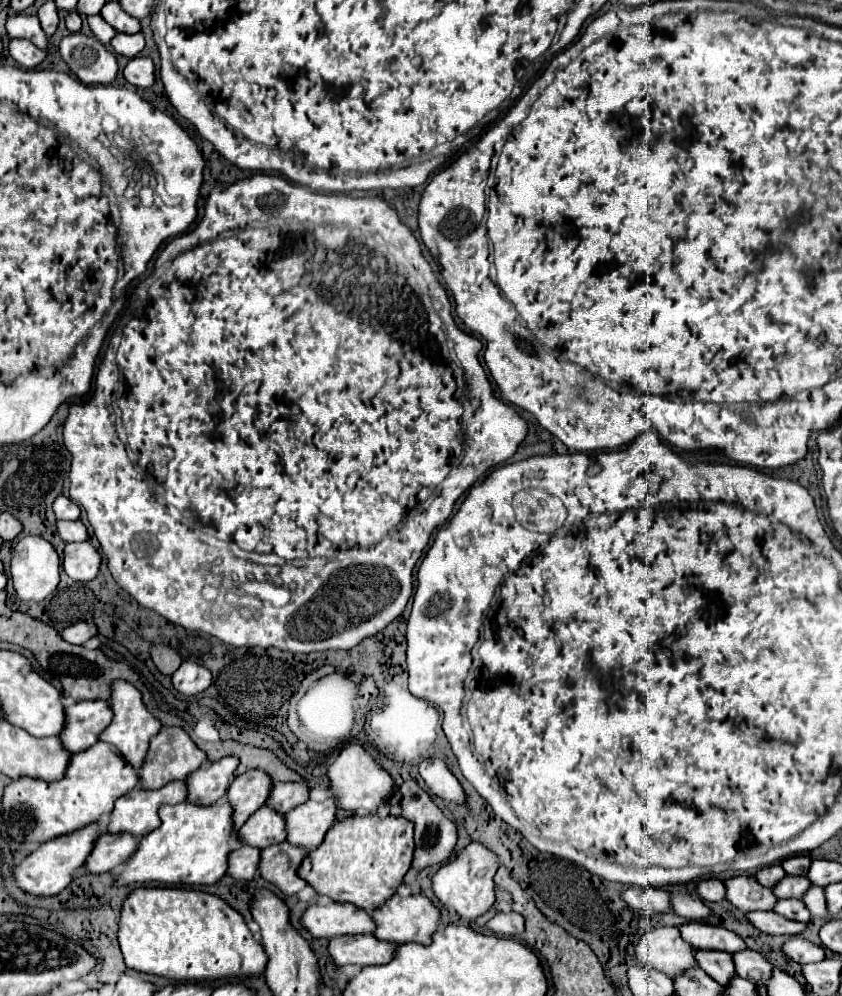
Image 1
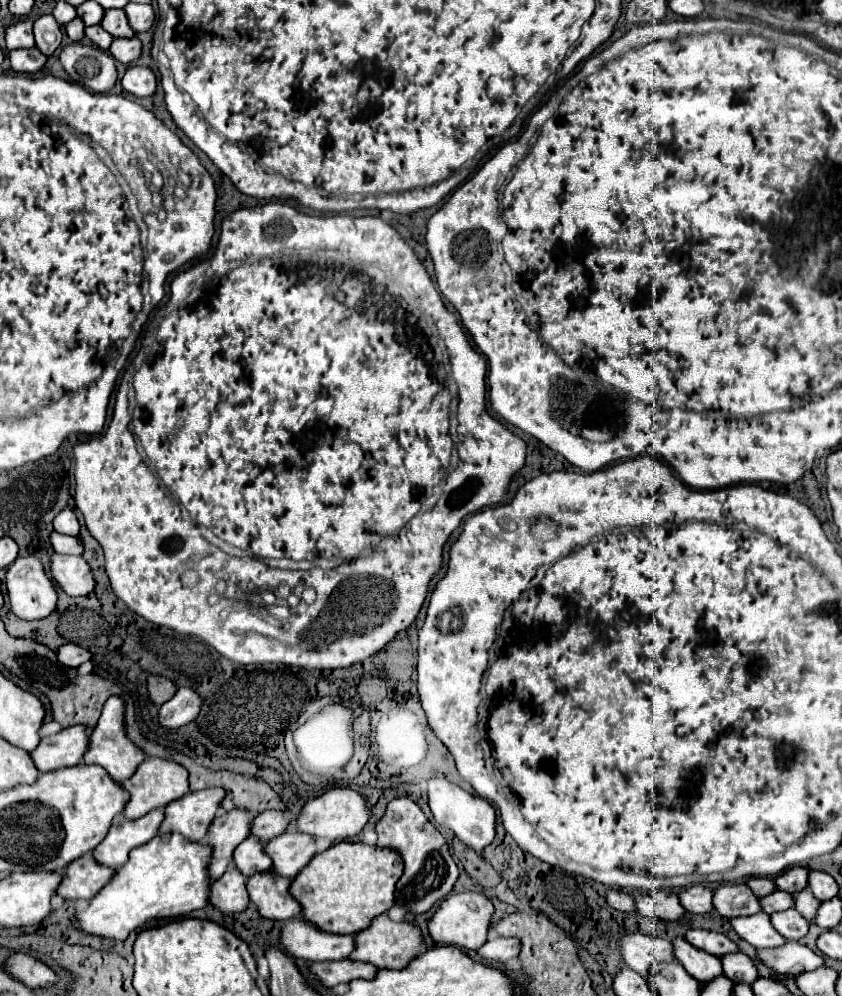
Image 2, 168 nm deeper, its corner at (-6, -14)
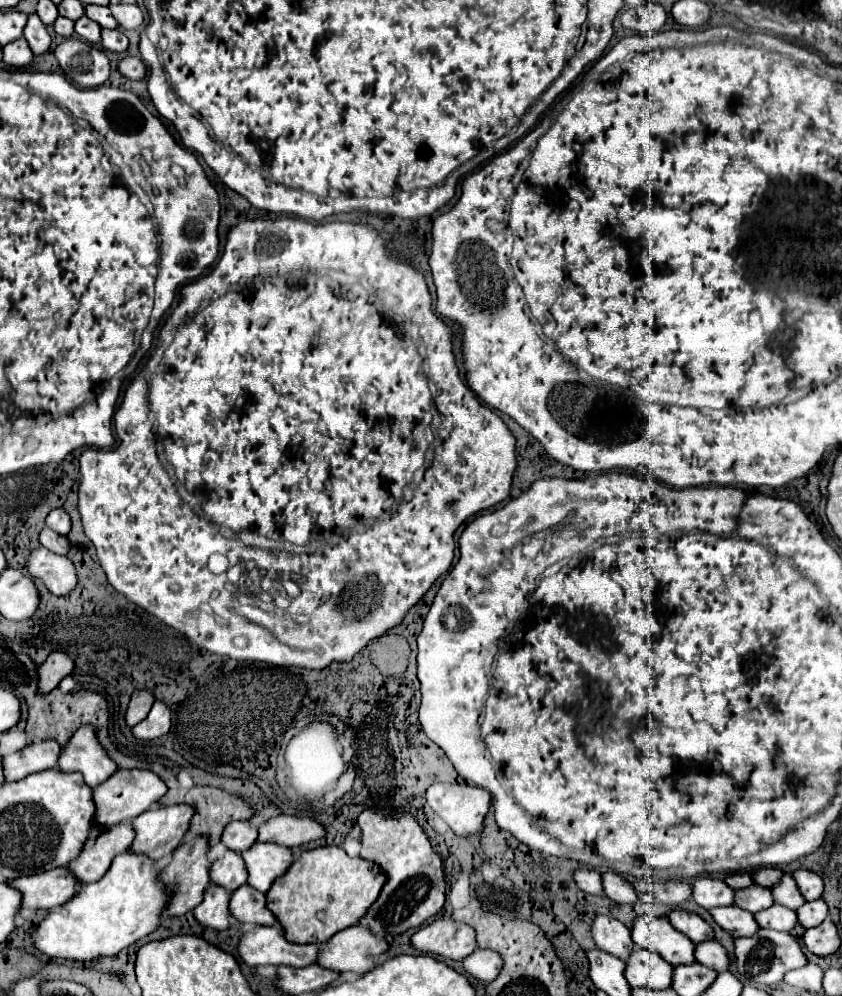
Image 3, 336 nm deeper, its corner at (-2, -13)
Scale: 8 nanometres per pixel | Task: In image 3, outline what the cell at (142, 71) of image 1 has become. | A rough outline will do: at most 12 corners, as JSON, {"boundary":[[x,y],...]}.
{"boundary":[[124,57],[118,69],[130,81],[146,77],[140,57]]}

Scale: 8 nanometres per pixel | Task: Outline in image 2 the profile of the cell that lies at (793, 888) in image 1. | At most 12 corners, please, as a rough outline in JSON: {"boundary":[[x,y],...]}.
{"boundary":[[776,890],[758,898],[766,914],[794,906],[792,894]]}

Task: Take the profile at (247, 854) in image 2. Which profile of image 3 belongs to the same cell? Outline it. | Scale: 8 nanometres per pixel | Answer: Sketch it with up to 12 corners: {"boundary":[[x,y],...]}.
{"boundary":[[230,849],[210,869],[230,893],[248,879],[242,855]]}

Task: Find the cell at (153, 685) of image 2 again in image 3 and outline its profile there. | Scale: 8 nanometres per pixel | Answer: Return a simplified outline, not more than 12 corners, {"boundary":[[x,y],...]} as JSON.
{"boundary":[[134,691],[126,723],[134,727],[152,709],[154,693]]}

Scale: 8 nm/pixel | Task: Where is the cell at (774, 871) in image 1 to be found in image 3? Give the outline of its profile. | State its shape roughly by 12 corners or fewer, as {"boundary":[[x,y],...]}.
{"boundary":[[734,873],[726,877],[732,889],[746,889],[754,885],[750,873]]}

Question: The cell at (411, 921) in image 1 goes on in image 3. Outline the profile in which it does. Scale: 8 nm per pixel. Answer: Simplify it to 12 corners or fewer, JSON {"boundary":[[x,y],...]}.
{"boundary":[[366,925],[322,945],[318,965],[364,975],[388,951]]}

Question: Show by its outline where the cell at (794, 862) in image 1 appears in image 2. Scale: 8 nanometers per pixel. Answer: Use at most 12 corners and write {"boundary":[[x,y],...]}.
{"boundary":[[790,868],[774,878],[778,890],[800,892],[808,886],[806,868]]}

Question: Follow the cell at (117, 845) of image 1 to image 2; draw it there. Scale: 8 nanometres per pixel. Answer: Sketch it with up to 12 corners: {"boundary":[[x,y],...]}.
{"boundary":[[80,856],[64,868],[56,894],[90,900],[116,870]]}

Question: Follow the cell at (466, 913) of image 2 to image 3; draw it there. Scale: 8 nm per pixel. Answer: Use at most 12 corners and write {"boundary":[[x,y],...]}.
{"boundary":[[444,915],[418,929],[422,953],[460,961],[476,949],[476,931]]}

